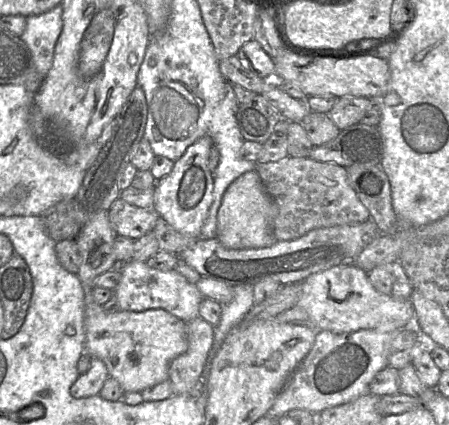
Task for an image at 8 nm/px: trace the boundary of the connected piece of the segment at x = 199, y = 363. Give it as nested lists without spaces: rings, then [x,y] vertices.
[[[201,316],[185,322],[188,348],[186,352],[176,357],[169,365],[169,380],[174,389],[174,395],[188,395],[194,384],[202,378],[208,355],[215,336],[215,326]]]

